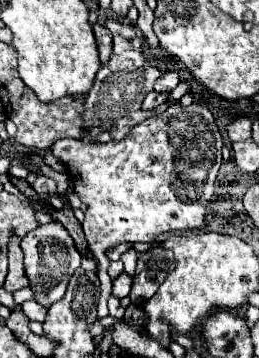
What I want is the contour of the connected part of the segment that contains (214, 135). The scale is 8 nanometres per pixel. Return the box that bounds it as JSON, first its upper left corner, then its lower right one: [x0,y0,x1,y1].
[51,103,221,319]

